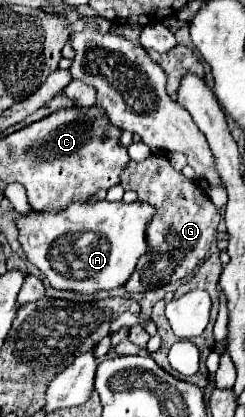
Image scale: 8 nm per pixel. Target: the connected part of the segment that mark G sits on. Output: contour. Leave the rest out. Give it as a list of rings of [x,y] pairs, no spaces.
[[[150,155],[142,163],[130,161],[120,173],[120,185],[126,191],[136,191],[138,201],[146,201],[156,209],[152,221],[146,225],[148,251],[126,281],[126,291],[144,293],[190,275],[208,255],[212,241],[216,241],[222,211],[208,199],[200,185],[176,171],[166,155]]]

